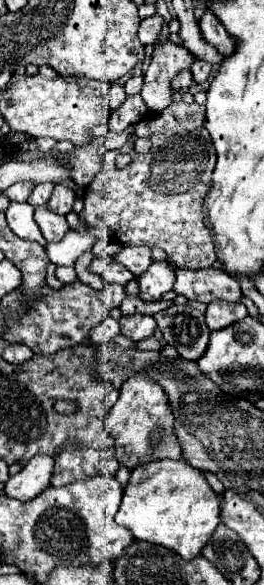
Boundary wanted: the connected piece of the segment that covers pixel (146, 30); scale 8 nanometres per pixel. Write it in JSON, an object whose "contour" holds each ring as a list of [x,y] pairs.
{"contour":[[[149,16],[145,20],[141,20],[139,24],[139,40],[143,44],[155,44],[159,34],[163,28],[163,18],[161,16]]]}

